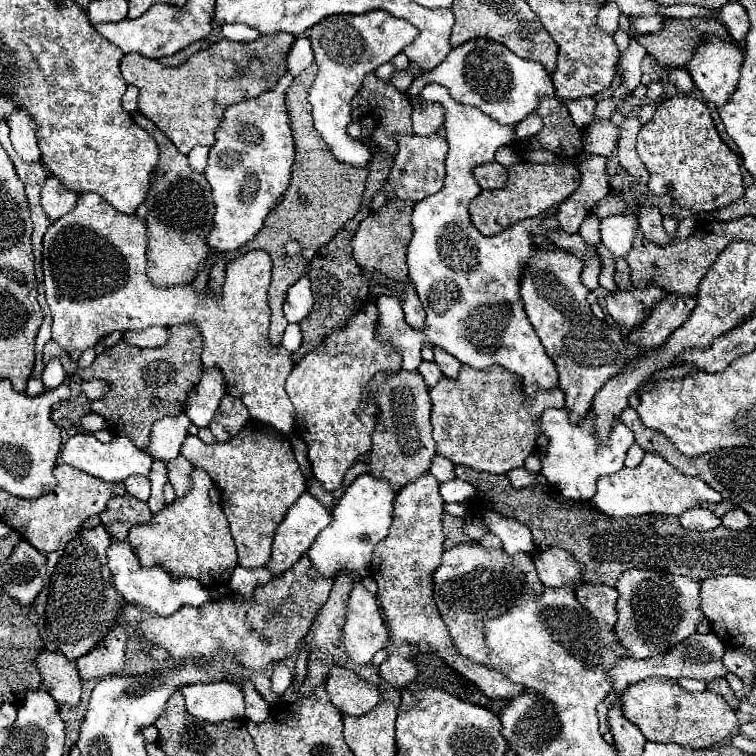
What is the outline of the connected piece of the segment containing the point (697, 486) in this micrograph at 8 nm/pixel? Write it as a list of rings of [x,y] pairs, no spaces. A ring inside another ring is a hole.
[[[646,453],[642,463],[636,469],[622,469],[614,475],[604,475],[598,479],[598,491],[590,503],[610,515],[610,517],[628,517],[628,515],[680,515],[682,511],[694,507],[698,501],[720,503],[724,497],[706,485],[702,479],[684,477],[676,467],[672,467],[664,457],[656,453]]]

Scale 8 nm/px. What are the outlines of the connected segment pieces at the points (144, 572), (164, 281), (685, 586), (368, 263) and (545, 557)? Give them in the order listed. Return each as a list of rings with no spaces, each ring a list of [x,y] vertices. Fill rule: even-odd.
[[[126,539],[124,541],[112,541],[112,545],[108,547],[108,565],[110,565],[112,575],[114,575],[114,585],[122,593],[122,597],[132,605],[142,607],[150,615],[168,617],[184,605],[200,607],[206,601],[215,601],[210,599],[209,589],[202,587],[195,579],[172,579],[168,575],[168,571],[164,571],[162,567],[142,567],[138,563],[136,555],[132,553],[132,547]]]
[[[134,113],[132,117],[142,129],[146,129],[156,139],[160,147],[160,159],[146,195],[148,279],[154,283],[154,287],[162,287],[162,289],[184,285],[194,279],[198,263],[210,255],[210,249],[206,245],[206,237],[214,225],[212,223],[214,203],[210,197],[210,187],[206,177],[190,169],[188,157],[176,151],[170,139],[162,135],[162,131],[150,119],[146,119],[142,113]]]
[[[628,569],[620,575],[618,585],[618,621],[614,625],[622,645],[632,659],[646,659],[668,651],[688,635],[696,633],[696,625],[704,619],[700,609],[700,581],[678,577],[666,571]]]
[[[392,199],[384,203],[380,209],[372,211],[358,227],[352,239],[352,257],[354,261],[370,275],[380,273],[386,279],[394,279],[400,283],[410,283],[408,267],[406,267],[406,249],[412,239],[412,223],[410,215],[414,211],[414,203]]]
[[[548,547],[533,555],[538,577],[544,587],[570,587],[576,591],[584,581],[584,567],[562,547]]]

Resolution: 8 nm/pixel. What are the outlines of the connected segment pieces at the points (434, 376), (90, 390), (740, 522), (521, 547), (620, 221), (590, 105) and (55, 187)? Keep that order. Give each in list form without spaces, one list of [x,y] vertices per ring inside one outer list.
[[[422,361],[420,367],[418,367],[418,371],[424,377],[424,381],[426,381],[428,387],[434,387],[438,383],[438,379],[442,377],[442,371],[440,371],[440,367],[438,367],[436,361]]]
[[[84,381],[82,389],[90,401],[96,401],[96,399],[102,399],[106,395],[106,391],[110,391],[108,385],[110,383],[106,383],[106,381]]]
[[[736,507],[722,517],[722,525],[728,529],[746,529],[750,525],[750,515],[740,507]]]
[[[480,511],[478,517],[486,523],[490,533],[494,533],[494,535],[498,535],[502,539],[504,551],[508,555],[514,555],[516,551],[532,553],[534,541],[532,541],[532,535],[530,535],[528,527],[524,527],[522,523],[518,523],[514,519],[502,517],[502,515],[494,513],[494,511]]]
[[[614,215],[614,217],[600,219],[602,243],[610,249],[614,259],[624,257],[632,249],[636,231],[638,231],[636,215]]]
[[[576,99],[576,101],[566,101],[566,107],[570,111],[570,117],[574,119],[576,127],[582,131],[590,121],[592,121],[592,113],[594,113],[594,99]]]
[[[48,177],[44,187],[42,187],[42,193],[40,193],[40,205],[46,213],[46,217],[50,221],[56,221],[60,219],[62,215],[66,215],[74,205],[76,205],[76,199],[78,199],[78,193],[74,191],[68,191],[60,181],[58,177]]]

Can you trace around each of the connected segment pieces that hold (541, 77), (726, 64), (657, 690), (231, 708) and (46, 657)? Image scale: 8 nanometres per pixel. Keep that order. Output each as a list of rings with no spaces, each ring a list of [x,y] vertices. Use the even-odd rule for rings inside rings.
[[[478,37],[454,47],[434,71],[424,73],[424,77],[418,77],[418,81],[412,81],[408,97],[418,95],[428,83],[444,85],[454,101],[474,105],[504,125],[520,123],[526,115],[536,111],[540,99],[556,97],[552,79],[540,61],[522,59],[506,45],[486,37]]]
[[[708,37],[706,43],[702,43],[698,47],[692,61],[688,63],[688,73],[694,79],[694,85],[702,91],[704,99],[712,101],[716,107],[722,107],[724,103],[730,101],[732,93],[736,91],[736,85],[740,79],[740,69],[742,69],[742,59],[744,59],[744,53],[740,47],[720,41],[716,37]]]
[[[650,677],[646,681],[632,683],[624,693],[618,695],[618,699],[626,719],[634,723],[648,741],[678,743],[682,747],[700,749],[724,741],[738,727],[736,711],[722,695],[708,689],[702,693],[692,693],[672,679]]]
[[[198,683],[186,685],[180,691],[184,695],[186,709],[198,719],[220,723],[226,719],[244,717],[244,693],[240,683]]]
[[[42,651],[38,655],[38,671],[42,675],[44,691],[48,691],[58,705],[78,705],[82,681],[72,661],[68,661],[62,653]]]

